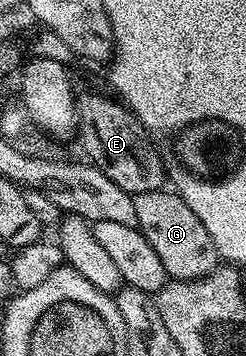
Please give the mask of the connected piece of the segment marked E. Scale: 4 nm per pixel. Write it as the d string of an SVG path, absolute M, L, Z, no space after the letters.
M79 90L77 92L76 135L77 138L82 138L82 147L86 150L85 158L98 167L100 173L104 173L104 177L116 181L116 185L120 185L120 189L124 189L131 197L159 190L165 184L162 182L166 179L166 167L162 164L153 141L150 140L153 139L151 132L143 127L142 122L132 114L129 107L115 101L109 94L107 95L101 95L98 91Z

